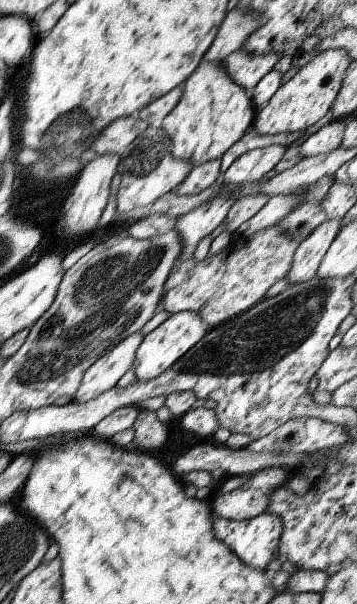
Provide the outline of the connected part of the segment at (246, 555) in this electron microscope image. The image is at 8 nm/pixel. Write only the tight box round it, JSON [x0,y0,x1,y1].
[222,512,281,571]

